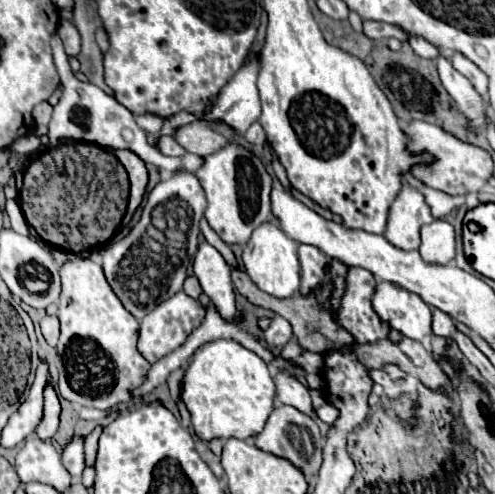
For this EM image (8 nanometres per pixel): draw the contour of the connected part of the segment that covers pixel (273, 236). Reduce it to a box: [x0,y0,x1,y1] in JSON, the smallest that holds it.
[243,222,301,298]

